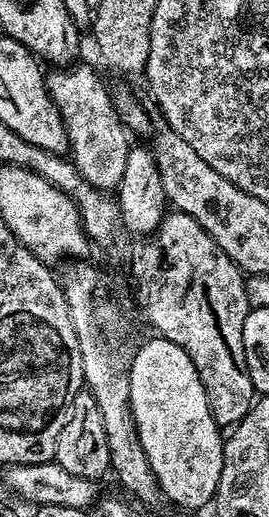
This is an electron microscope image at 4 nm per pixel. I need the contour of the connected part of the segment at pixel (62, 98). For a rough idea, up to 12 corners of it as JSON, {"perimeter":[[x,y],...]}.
{"perimeter":[[92,68],[47,73],[70,159],[119,189],[130,133]]}

